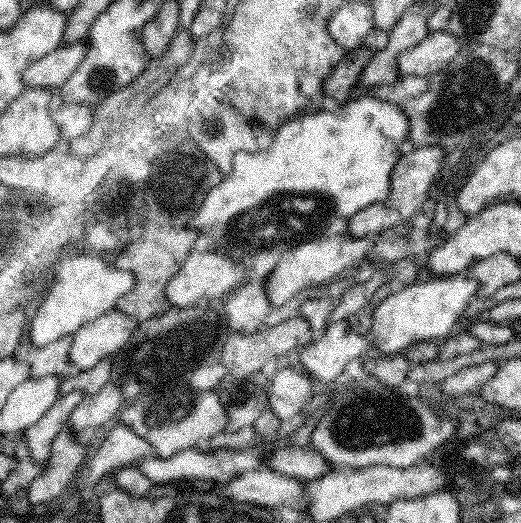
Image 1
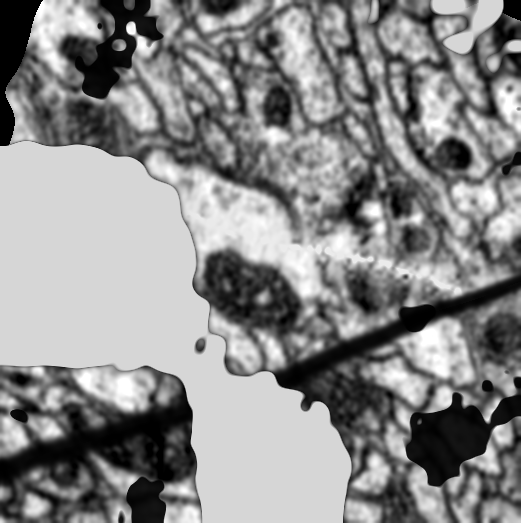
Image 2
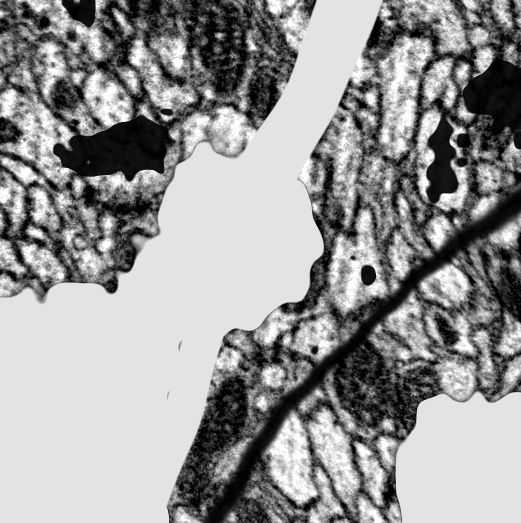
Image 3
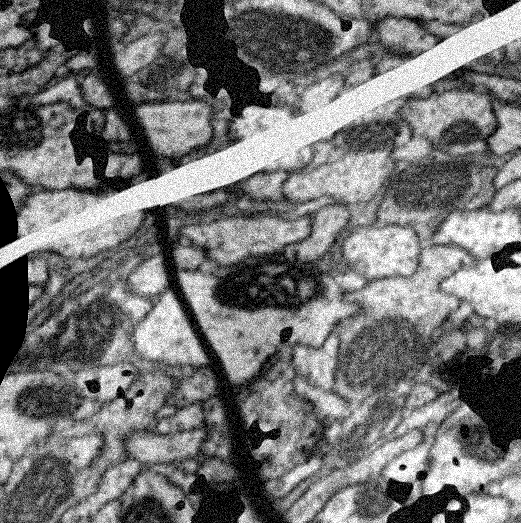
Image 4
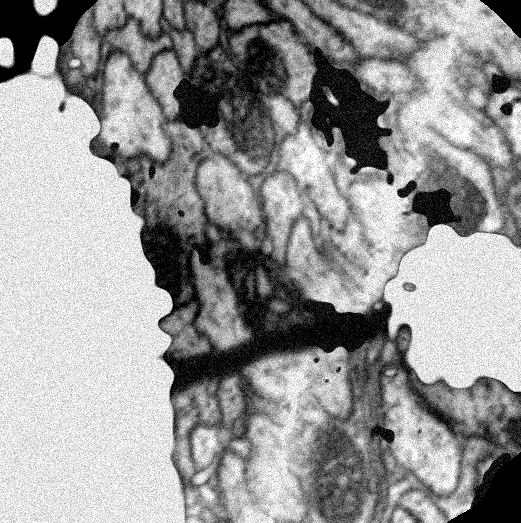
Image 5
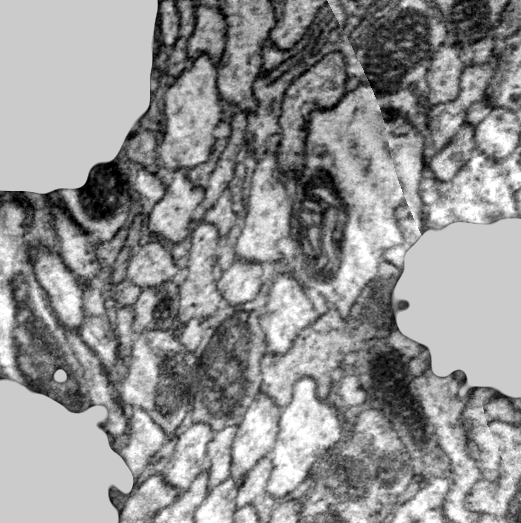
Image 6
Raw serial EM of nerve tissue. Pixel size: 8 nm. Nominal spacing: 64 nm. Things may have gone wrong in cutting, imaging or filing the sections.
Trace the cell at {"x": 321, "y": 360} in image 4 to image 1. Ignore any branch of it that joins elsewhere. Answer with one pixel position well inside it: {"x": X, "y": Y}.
{"x": 218, "y": 130}

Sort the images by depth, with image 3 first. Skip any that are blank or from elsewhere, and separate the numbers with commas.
3, 6, 1, 5, 2, 4

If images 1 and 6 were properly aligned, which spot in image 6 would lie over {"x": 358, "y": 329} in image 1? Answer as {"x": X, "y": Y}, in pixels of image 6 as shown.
{"x": 194, "y": 174}

